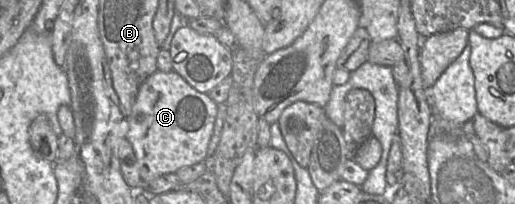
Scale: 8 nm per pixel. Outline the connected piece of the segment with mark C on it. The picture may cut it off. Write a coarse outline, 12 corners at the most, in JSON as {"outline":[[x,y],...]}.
{"outline":[[175,71],[127,117],[142,183],[205,161],[218,113]]}

